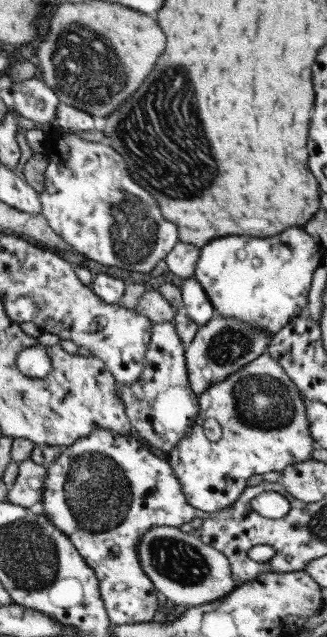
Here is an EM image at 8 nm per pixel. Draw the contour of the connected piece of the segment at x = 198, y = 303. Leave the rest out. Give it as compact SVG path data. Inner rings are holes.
M193 276L183 279L179 291L183 304L182 310L192 322L200 326L215 316L215 310L208 297Z

